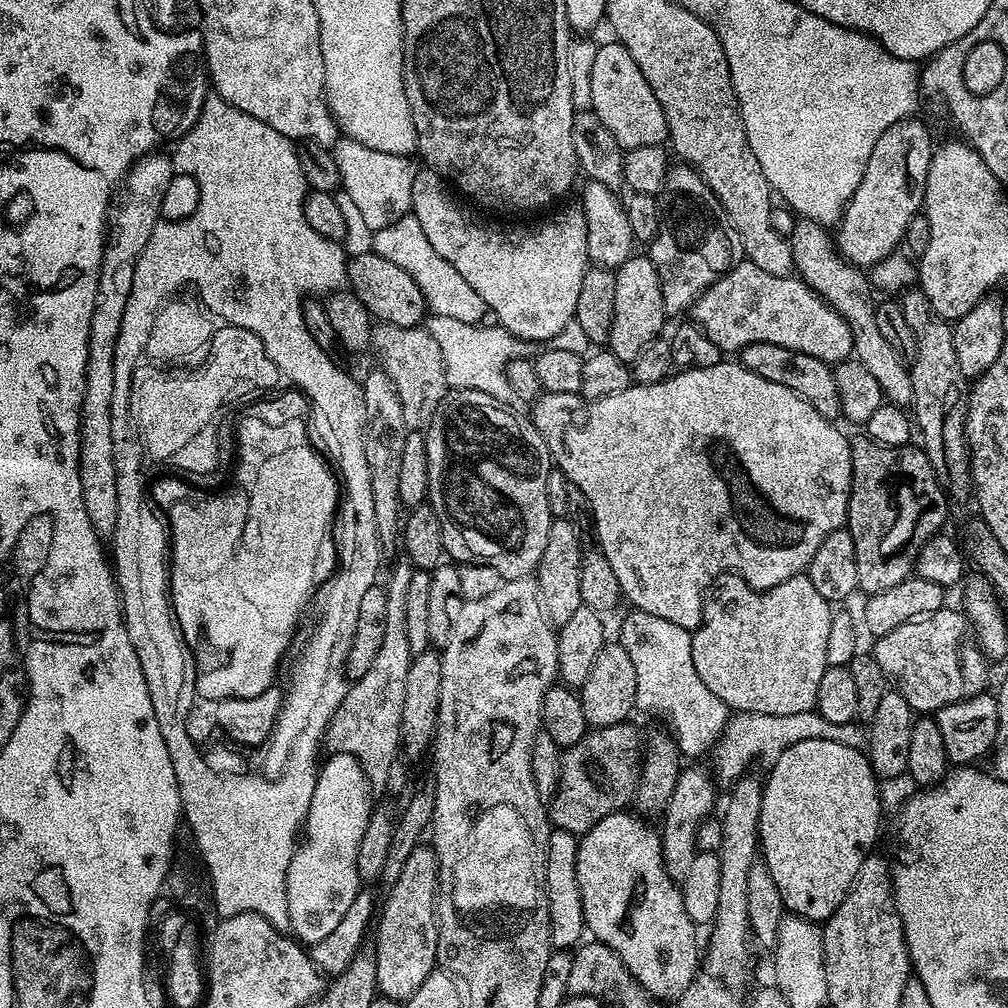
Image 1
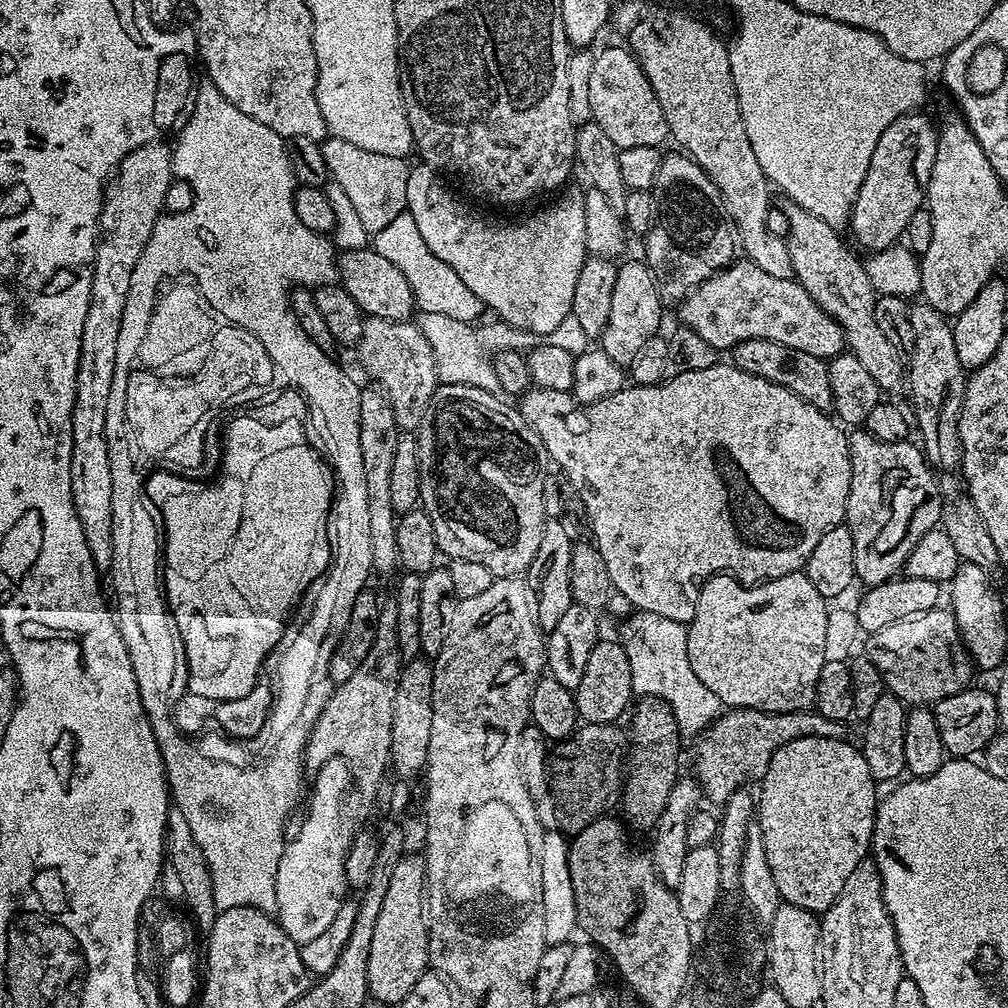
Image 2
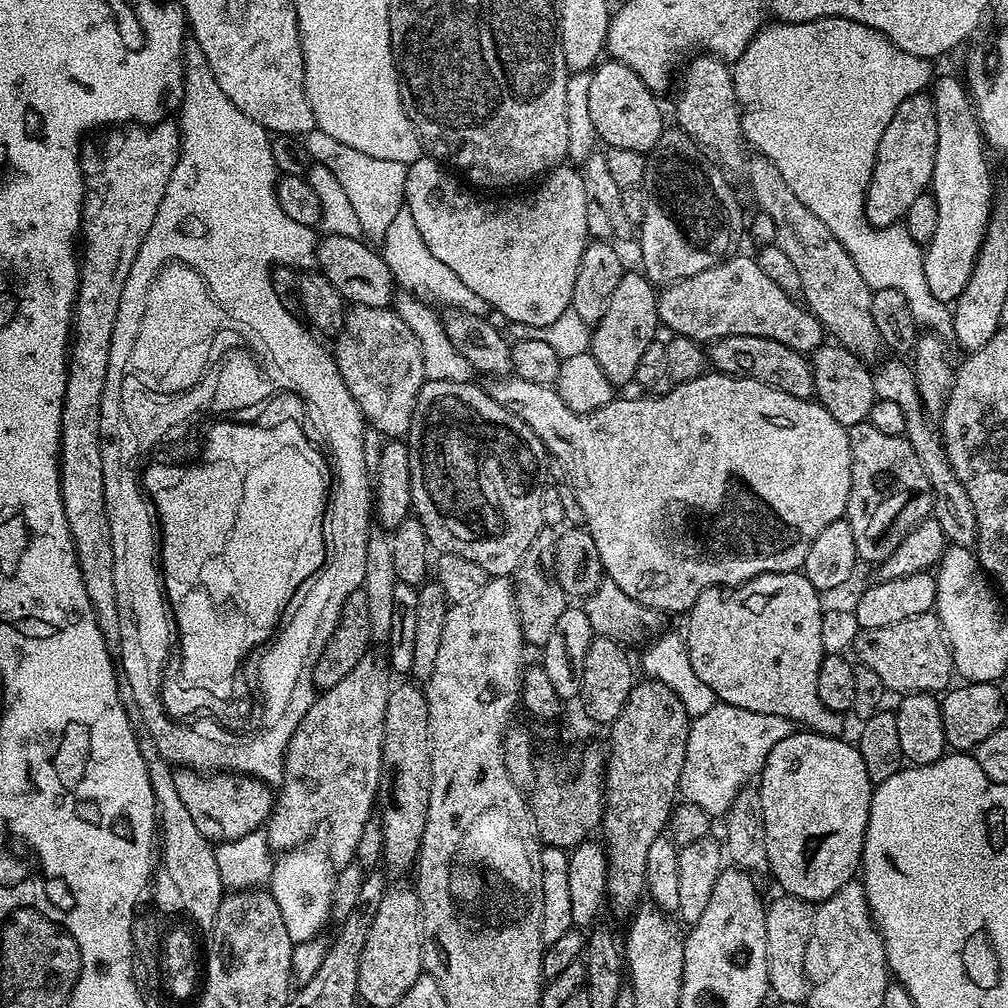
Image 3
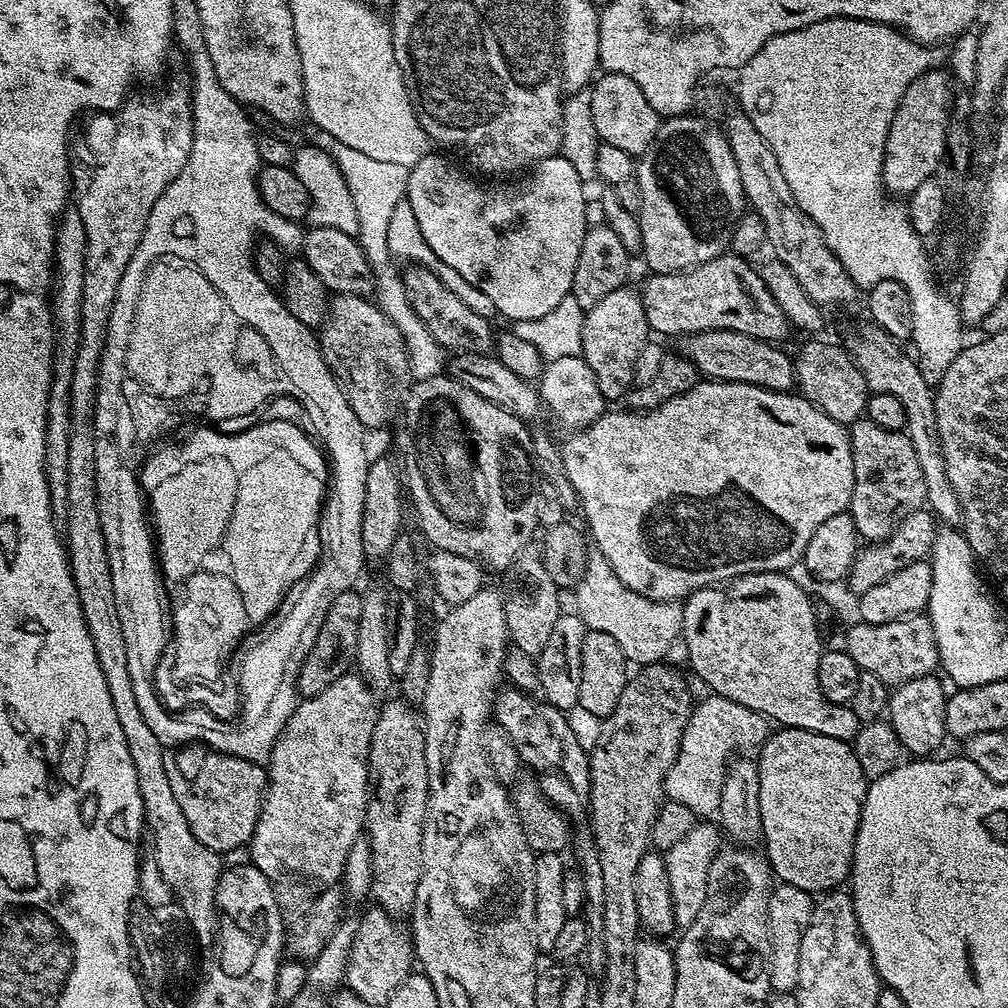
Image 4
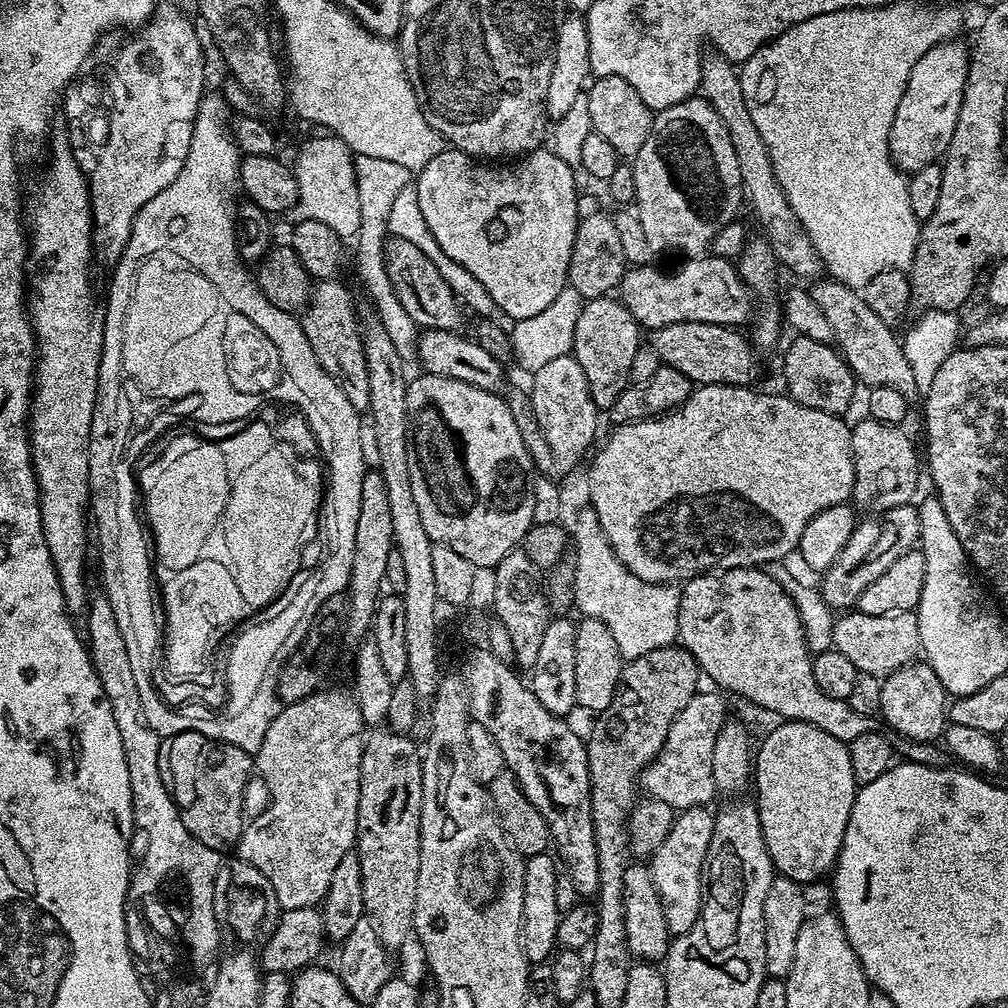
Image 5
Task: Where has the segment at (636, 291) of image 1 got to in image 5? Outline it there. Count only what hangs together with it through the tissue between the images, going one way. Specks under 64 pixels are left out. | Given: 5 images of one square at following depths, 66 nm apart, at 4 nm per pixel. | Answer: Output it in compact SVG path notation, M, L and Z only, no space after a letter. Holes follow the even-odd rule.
M615 295L585 300L582 314L578 314L578 326L574 326L571 355L582 366L582 374L586 374L590 398L594 398L597 409L611 410L614 402L618 402L618 394L630 386L630 366L634 363L634 354L642 347L640 335L640 323Z

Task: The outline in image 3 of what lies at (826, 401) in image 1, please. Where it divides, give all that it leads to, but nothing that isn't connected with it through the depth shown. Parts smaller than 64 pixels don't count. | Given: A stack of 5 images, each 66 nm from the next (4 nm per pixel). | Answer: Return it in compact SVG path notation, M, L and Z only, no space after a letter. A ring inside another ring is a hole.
M734 334L726 338L718 338L707 345L706 351L711 367L723 372L725 376L744 376L747 380L757 380L771 388L782 390L794 398L813 399L816 390L816 379L812 373L811 359L798 350L790 350L790 346L782 346L782 342L774 342L774 338L758 338L754 334Z

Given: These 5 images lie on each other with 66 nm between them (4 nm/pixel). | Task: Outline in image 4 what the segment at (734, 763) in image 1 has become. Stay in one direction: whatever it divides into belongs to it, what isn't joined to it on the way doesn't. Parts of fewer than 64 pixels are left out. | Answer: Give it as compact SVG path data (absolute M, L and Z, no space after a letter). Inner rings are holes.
M715 694L705 697L690 714L682 734L678 758L674 758L674 766L670 766L670 774L666 774L664 779L664 794L669 800L688 806L697 817L712 818L720 810L728 761L737 754L759 749L770 735L770 721L764 713L738 706L738 702L730 702L730 698Z

